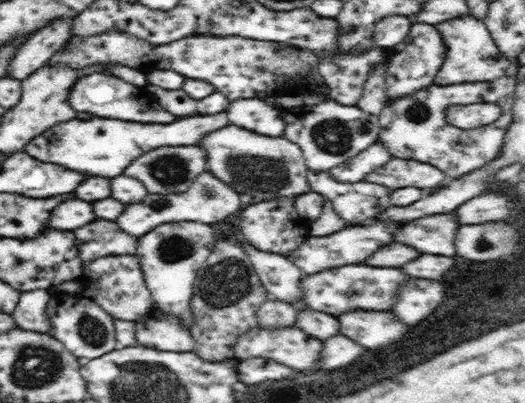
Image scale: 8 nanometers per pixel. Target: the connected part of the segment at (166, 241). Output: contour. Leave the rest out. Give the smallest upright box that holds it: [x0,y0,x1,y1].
[137,222,217,330]

